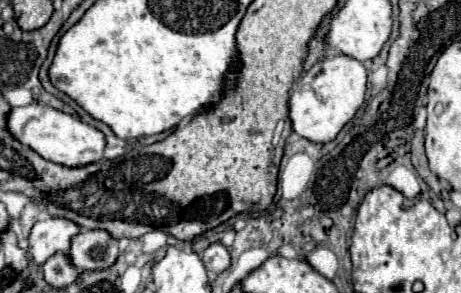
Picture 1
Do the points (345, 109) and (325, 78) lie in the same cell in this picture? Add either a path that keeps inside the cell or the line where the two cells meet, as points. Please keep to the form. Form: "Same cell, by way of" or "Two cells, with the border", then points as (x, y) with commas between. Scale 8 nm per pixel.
Same cell, by way of (338, 89)

